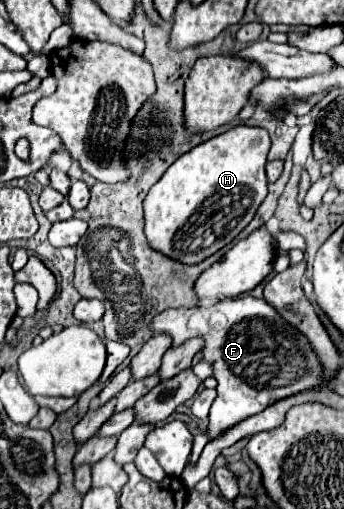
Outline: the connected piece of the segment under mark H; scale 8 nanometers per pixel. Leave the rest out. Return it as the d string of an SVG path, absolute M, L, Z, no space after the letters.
M235 126L229 132L219 134L195 146L187 154L179 156L155 182L155 186L151 186L149 194L143 200L143 212L145 212L143 232L147 236L149 246L171 260L193 266L213 256L231 240L235 240L237 234L253 220L259 204L267 196L265 164L267 164L269 144L271 142L267 130L251 126Z

